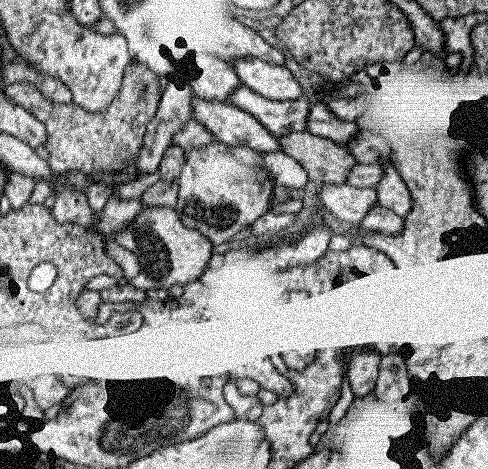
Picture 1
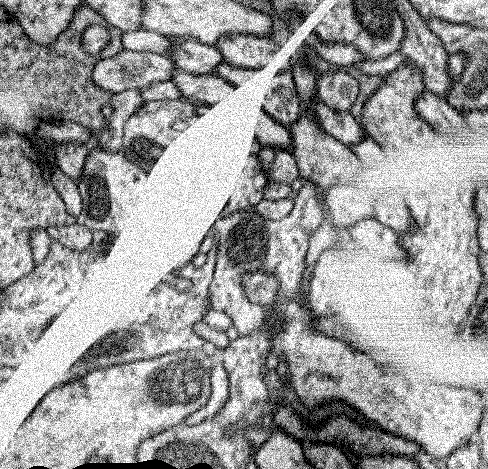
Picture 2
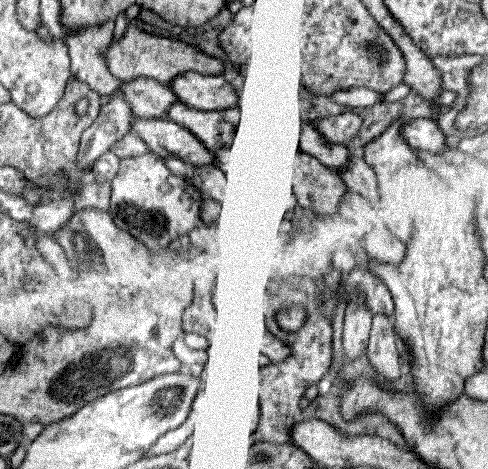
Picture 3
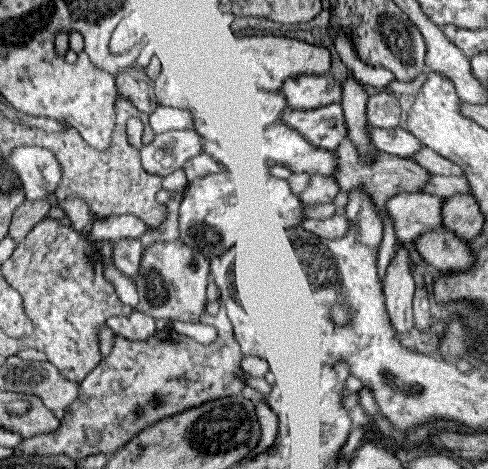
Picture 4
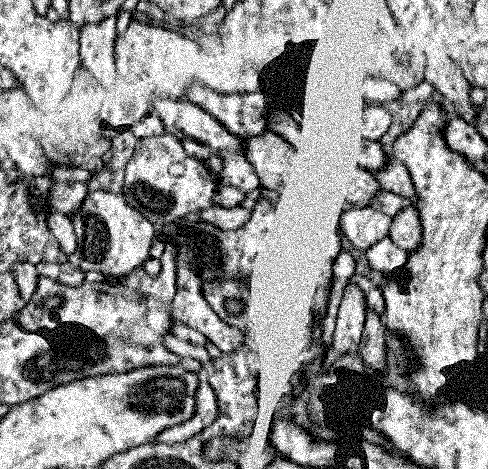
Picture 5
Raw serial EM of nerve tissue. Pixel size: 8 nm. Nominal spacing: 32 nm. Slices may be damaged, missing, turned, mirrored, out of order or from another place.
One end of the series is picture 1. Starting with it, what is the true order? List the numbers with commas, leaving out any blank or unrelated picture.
1, 3, 5, 2, 4

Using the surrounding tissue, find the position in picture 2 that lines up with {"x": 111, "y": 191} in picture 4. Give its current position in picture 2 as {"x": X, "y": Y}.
{"x": 52, "y": 92}

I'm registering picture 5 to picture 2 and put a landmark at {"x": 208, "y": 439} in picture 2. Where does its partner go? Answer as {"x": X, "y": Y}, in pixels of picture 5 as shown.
{"x": 194, "y": 455}

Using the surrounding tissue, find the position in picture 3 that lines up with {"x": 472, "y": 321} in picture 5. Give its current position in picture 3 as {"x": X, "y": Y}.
{"x": 482, "y": 314}

